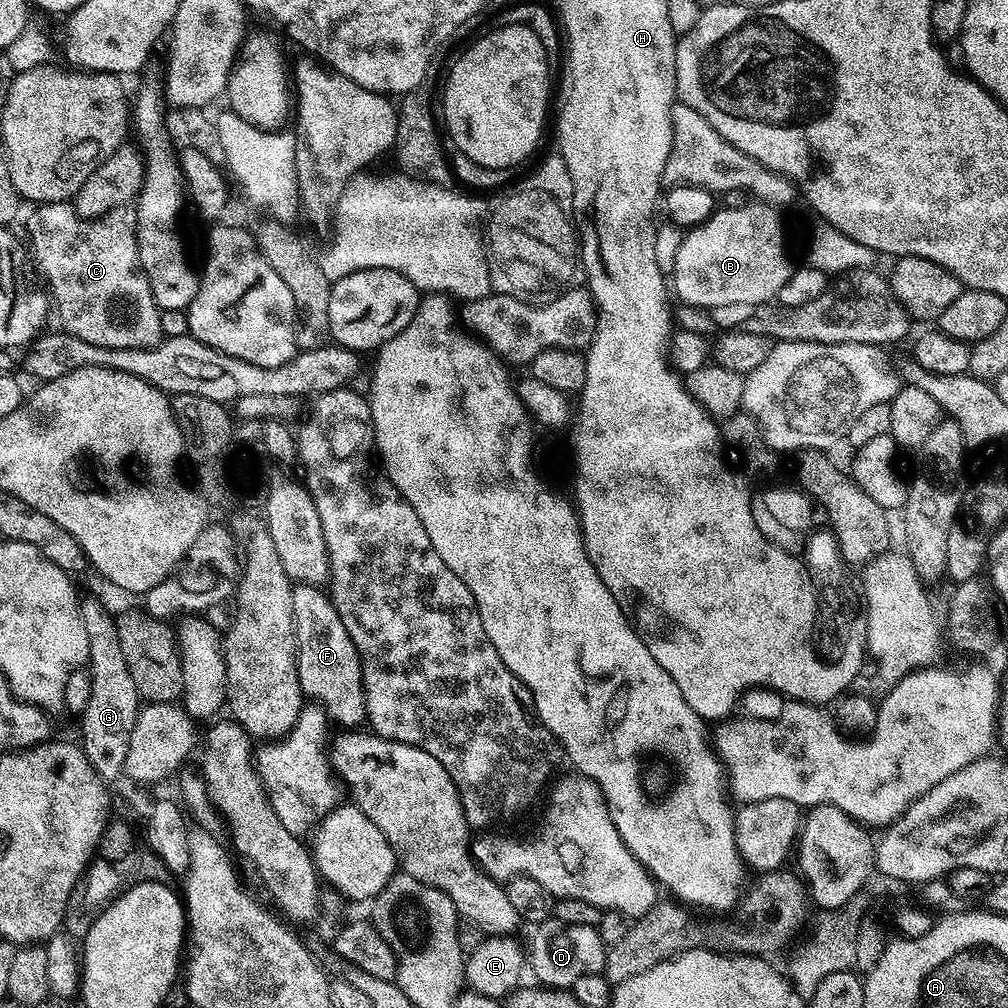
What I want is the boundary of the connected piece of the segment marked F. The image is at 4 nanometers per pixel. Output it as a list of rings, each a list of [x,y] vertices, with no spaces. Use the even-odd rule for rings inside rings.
[[[296,584],[292,590],[292,601],[296,623],[296,669],[301,692],[309,701],[323,708],[335,723],[337,720],[344,724],[340,726],[363,725],[368,714],[364,670],[358,650],[350,634],[346,634],[346,626],[342,626],[338,610],[332,605],[331,595],[315,585]]]

